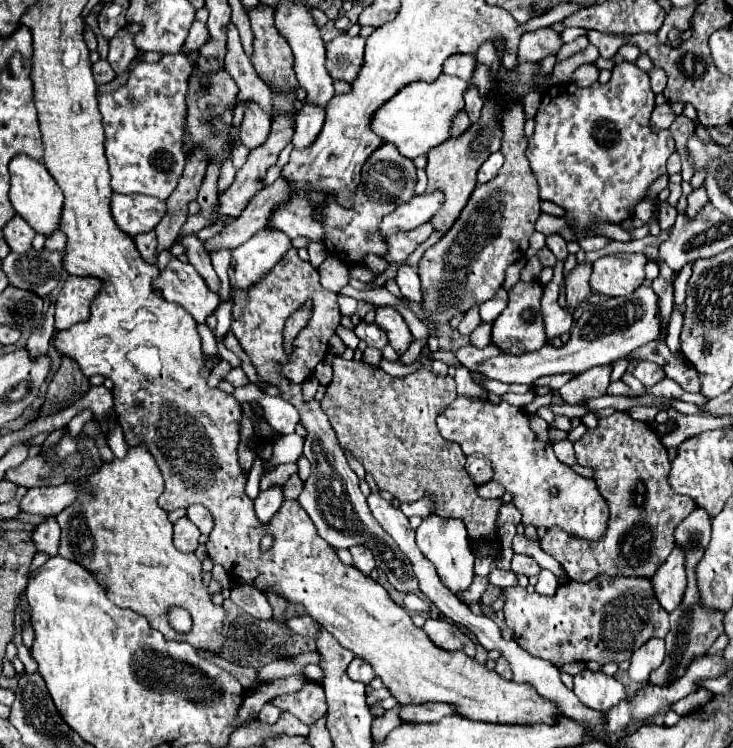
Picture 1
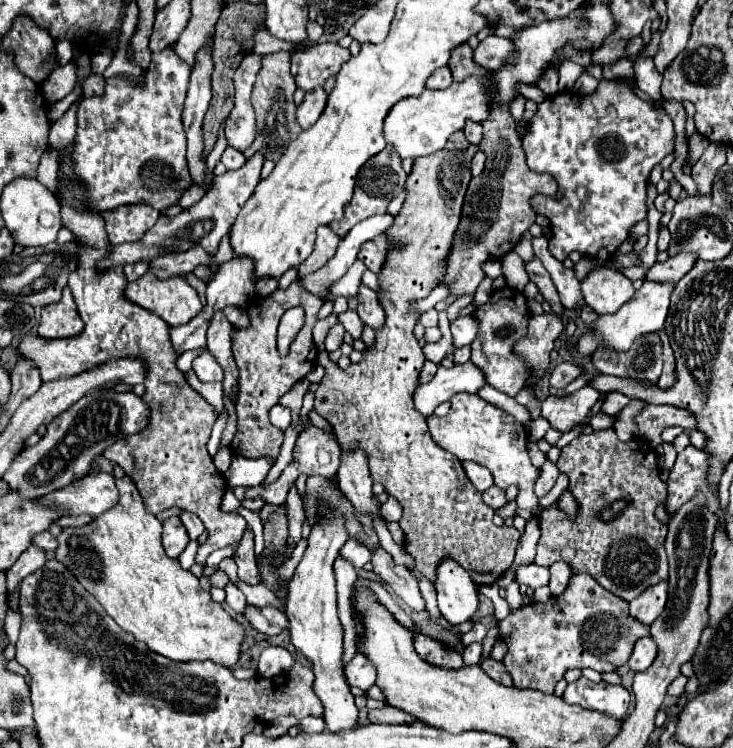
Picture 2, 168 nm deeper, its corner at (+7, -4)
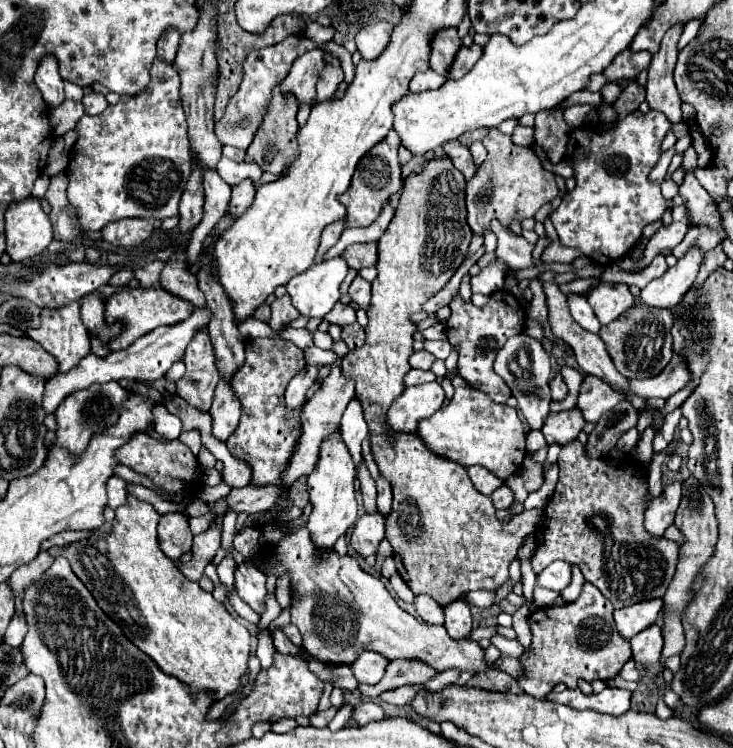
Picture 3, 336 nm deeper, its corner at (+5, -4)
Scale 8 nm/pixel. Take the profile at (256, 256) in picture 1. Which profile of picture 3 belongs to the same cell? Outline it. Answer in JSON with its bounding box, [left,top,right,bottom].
[42,307,212,415]

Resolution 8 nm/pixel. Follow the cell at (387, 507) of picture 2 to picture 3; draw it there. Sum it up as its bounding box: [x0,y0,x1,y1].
[376,477,392,517]

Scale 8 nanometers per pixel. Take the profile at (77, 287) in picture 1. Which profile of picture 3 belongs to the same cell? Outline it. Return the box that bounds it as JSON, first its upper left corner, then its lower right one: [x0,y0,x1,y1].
[28,303,90,371]

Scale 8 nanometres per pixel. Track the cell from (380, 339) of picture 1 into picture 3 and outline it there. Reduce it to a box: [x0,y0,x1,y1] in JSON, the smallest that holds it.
[324,301,356,327]

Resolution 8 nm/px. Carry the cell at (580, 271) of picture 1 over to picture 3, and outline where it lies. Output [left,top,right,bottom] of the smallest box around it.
[494,333,552,429]

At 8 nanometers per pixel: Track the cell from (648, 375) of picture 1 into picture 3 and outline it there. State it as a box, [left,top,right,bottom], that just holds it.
[598,307,672,379]

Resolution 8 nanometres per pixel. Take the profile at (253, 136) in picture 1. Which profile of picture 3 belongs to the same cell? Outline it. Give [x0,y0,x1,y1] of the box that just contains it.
[216,35,316,149]

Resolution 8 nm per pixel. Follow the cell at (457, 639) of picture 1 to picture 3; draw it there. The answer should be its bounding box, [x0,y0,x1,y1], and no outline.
[360,659,438,697]

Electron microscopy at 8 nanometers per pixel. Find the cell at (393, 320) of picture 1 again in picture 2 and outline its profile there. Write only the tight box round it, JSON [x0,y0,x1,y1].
[358,285,384,329]

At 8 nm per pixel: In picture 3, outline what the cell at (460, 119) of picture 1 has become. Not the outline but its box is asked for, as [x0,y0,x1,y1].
[444,139,476,179]

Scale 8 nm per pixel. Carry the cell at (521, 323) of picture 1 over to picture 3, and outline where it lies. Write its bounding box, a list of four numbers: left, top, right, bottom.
[446,291,526,403]

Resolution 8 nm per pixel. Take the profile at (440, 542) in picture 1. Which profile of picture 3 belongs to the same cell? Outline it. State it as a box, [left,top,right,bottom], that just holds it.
[444,597,472,639]

